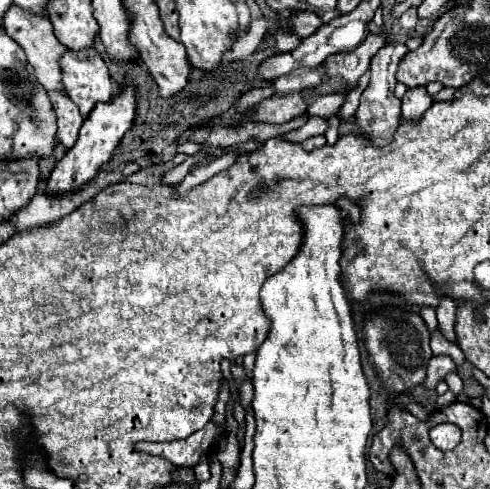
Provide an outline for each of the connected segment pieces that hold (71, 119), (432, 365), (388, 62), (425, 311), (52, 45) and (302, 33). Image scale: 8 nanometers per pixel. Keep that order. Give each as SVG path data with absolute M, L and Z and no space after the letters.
M49 92L49 98L57 112L57 126L59 126L57 138L69 150L73 146L73 142L77 140L83 118L81 118L75 102L65 92Z
M448 355L432 356L427 364L426 379L422 385L426 389L435 389L448 373L456 371L456 364Z
M385 44L371 60L371 82L361 94L361 104L357 108L357 122L359 122L359 132L369 136L374 146L390 144L393 132L401 122L401 100L395 98L393 88L397 84L395 80L397 66L405 54L407 54L405 44Z
M423 306L420 308L420 315L424 319L428 329L431 332L433 332L438 328L438 321L437 321L435 309L428 306Z
M11 6L3 18L3 28L25 50L27 62L33 66L33 74L35 74L37 82L45 90L63 90L59 58L65 54L67 48L53 34L53 26L51 26L49 18L33 18L33 14L25 14L25 10L17 10L17 6Z
M293 12L287 18L287 22L293 28L293 34L299 36L299 38L311 36L311 34L315 34L323 26L321 18L317 14L309 14L309 12Z

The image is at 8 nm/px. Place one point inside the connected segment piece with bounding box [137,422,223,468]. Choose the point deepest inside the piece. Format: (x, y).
(186, 453)

